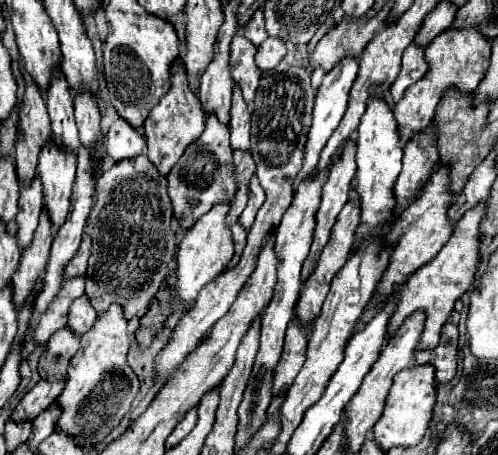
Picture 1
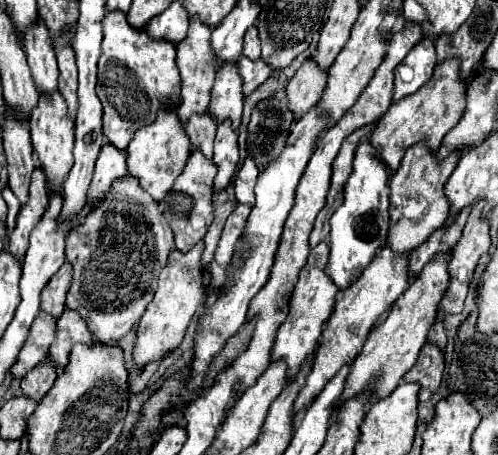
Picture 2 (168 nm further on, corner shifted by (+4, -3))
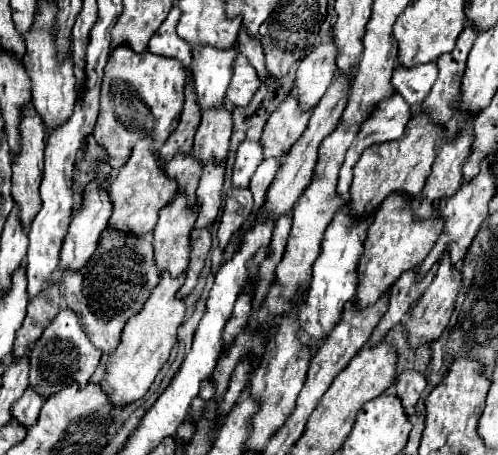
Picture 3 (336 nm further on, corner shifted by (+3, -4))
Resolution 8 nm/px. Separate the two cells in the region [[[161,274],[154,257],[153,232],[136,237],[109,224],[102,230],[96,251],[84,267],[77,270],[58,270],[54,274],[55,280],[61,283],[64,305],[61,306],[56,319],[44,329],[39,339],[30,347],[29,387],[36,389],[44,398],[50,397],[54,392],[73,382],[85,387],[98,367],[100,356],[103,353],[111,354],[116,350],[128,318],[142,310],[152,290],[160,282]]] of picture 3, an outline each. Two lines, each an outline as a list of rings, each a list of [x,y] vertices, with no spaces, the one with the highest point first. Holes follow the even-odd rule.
[[[109,224],[84,267],[58,270],[54,278],[61,283],[64,305],[78,315],[90,342],[104,354],[111,354],[121,341],[128,318],[142,310],[161,274],[154,257],[153,232],[136,237]]]
[[[62,305],[58,316],[44,331],[39,339],[30,347],[30,379],[29,387],[36,389],[44,398],[60,391],[70,383],[77,382],[85,387],[96,371],[103,351],[90,342],[86,336],[80,318],[68,306]]]

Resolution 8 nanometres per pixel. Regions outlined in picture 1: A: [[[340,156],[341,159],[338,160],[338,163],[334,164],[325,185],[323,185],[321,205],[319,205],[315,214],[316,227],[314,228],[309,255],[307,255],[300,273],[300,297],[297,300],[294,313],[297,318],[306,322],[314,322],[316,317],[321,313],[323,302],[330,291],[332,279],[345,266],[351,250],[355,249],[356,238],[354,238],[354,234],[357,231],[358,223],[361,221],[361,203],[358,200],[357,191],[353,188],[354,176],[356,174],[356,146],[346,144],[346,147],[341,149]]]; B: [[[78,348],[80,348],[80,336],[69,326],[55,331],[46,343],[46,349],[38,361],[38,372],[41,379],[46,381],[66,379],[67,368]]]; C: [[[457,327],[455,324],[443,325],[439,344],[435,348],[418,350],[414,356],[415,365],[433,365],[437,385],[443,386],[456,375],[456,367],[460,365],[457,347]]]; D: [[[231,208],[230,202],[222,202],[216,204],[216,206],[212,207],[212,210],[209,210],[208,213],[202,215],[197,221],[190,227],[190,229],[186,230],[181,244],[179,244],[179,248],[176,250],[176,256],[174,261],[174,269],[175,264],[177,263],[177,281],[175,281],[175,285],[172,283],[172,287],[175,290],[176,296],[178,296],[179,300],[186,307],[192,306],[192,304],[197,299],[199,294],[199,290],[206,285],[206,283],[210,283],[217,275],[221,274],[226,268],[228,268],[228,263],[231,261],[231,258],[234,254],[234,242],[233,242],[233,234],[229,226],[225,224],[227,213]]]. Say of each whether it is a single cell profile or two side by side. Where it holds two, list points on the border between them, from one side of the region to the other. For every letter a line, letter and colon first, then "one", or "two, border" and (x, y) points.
A: two, border (352, 187), (332, 225), (328, 241), (322, 247), (312, 273), (301, 289)
B: one
C: one
D: one

